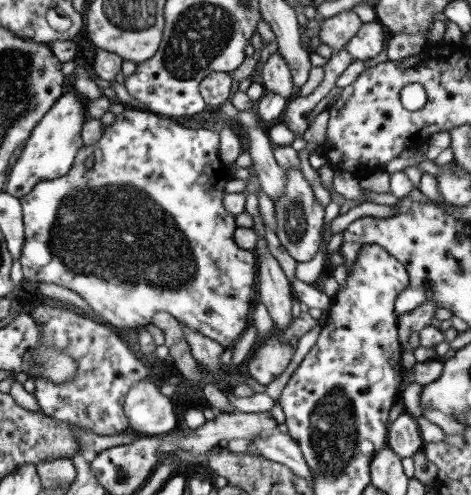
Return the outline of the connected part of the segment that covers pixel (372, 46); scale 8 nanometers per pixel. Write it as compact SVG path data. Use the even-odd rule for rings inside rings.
M374 21L372 23L361 23L358 32L344 46L344 51L352 55L354 59L364 62L366 59L372 59L382 51L384 28Z

